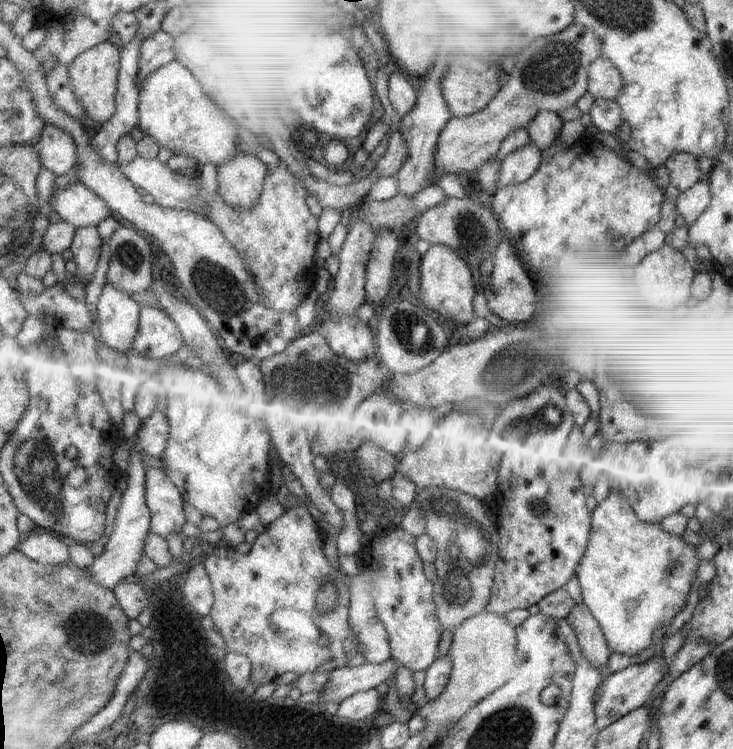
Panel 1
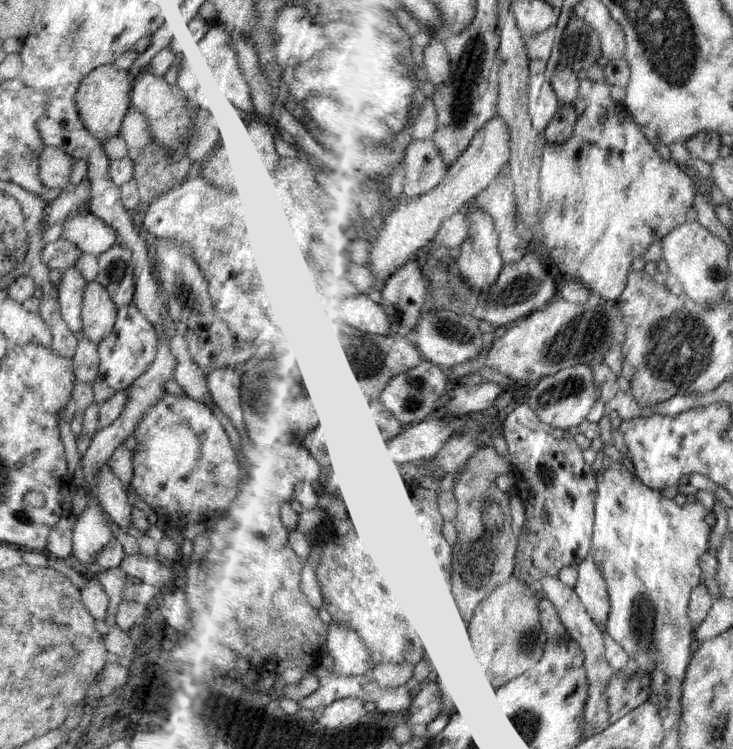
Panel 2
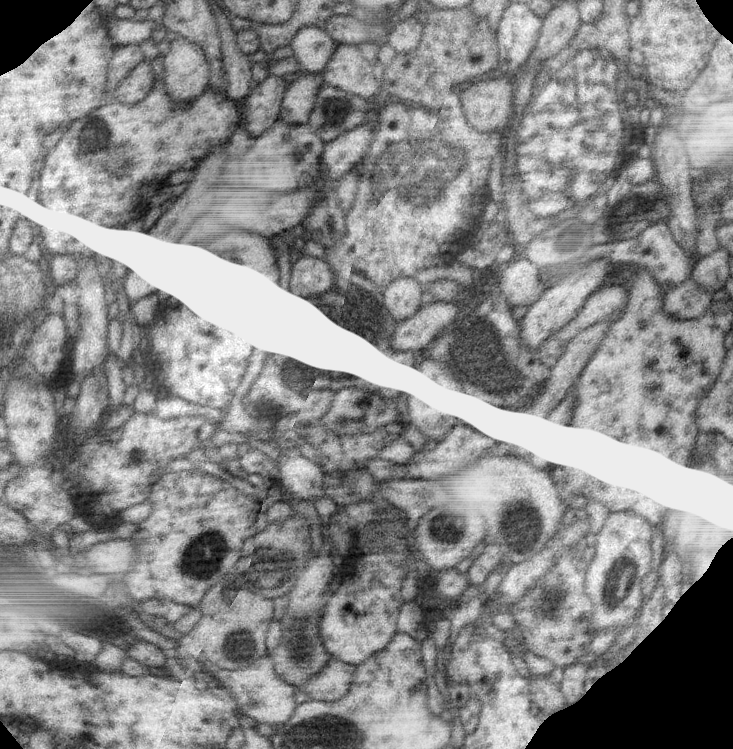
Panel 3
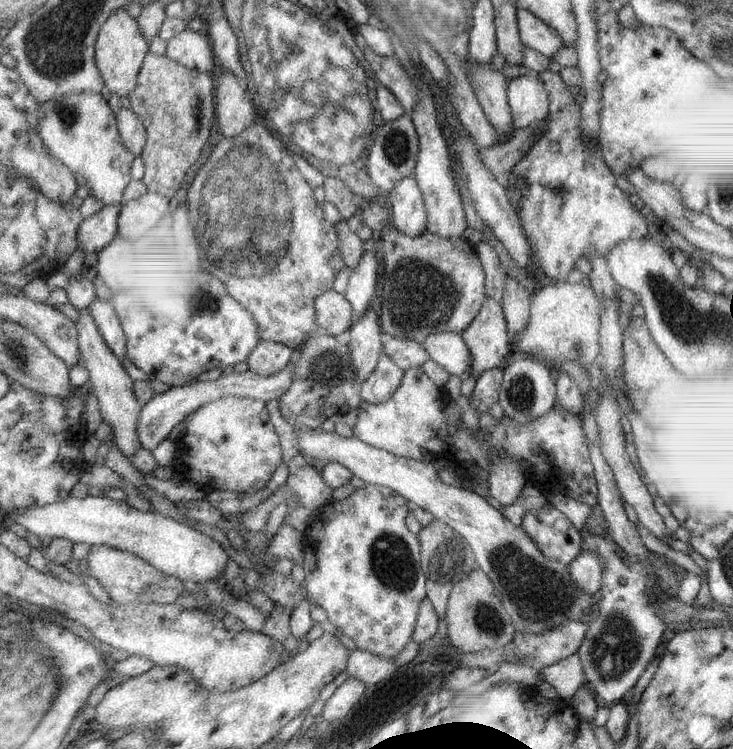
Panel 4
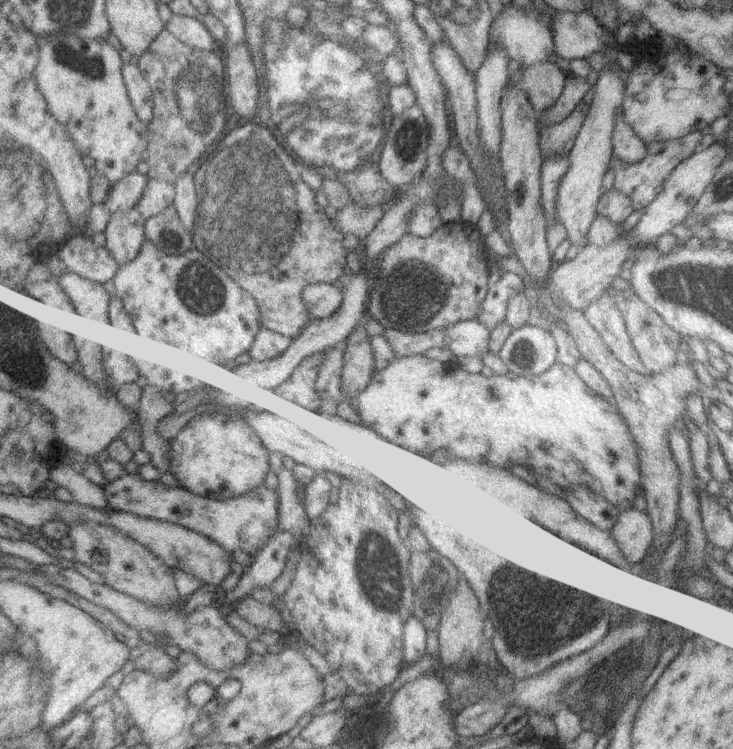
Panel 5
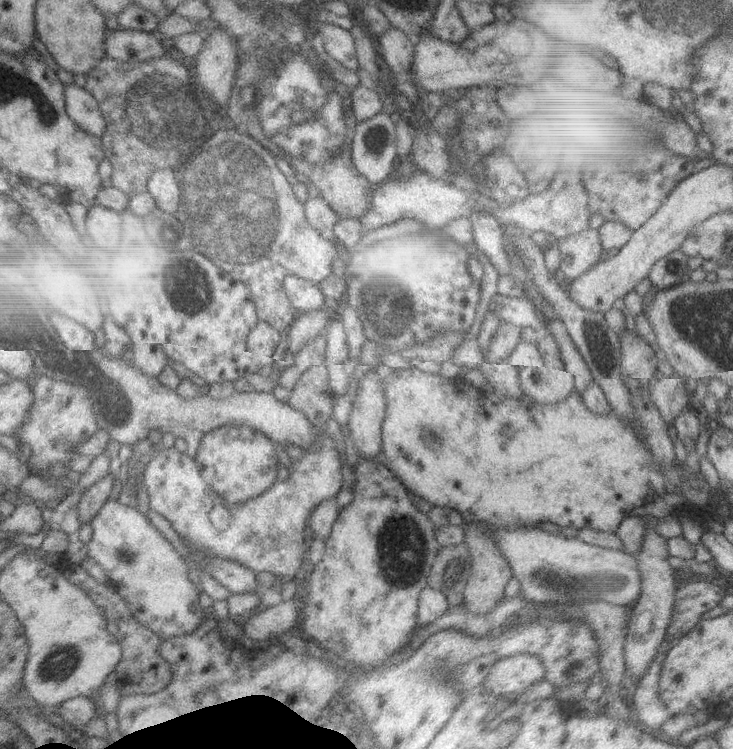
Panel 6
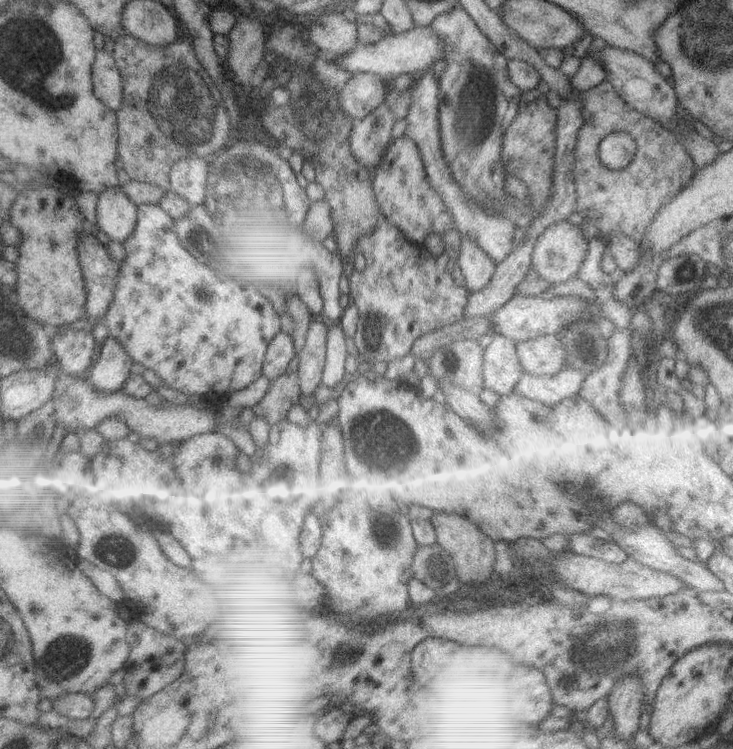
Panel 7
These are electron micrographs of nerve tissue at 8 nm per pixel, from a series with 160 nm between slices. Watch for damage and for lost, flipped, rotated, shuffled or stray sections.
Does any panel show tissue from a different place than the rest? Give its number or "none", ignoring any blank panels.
none

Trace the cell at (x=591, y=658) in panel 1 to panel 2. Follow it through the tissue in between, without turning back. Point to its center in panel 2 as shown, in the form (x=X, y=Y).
(x=592, y=592)

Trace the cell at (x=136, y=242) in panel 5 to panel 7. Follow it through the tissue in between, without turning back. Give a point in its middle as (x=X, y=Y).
(x=118, y=216)

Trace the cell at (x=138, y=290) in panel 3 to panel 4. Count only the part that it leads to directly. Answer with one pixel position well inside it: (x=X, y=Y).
(x=121, y=407)

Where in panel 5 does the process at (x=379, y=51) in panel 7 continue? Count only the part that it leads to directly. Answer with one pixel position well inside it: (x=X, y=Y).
(x=523, y=35)

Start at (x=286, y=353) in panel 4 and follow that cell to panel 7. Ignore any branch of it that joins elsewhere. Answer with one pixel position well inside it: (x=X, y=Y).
(x=280, y=351)

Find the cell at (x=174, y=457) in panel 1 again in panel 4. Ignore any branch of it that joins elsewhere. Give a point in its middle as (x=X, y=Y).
(x=231, y=449)

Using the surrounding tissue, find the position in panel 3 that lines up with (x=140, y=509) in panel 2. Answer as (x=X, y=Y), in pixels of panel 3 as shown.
(x=140, y=328)

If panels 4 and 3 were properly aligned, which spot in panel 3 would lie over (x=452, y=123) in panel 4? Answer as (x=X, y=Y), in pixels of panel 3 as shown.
(x=628, y=251)

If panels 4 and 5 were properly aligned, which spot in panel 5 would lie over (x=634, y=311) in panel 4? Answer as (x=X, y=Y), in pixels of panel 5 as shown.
(x=619, y=278)

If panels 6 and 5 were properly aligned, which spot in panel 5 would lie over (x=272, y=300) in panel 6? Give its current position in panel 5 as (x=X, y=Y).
(x=281, y=300)

